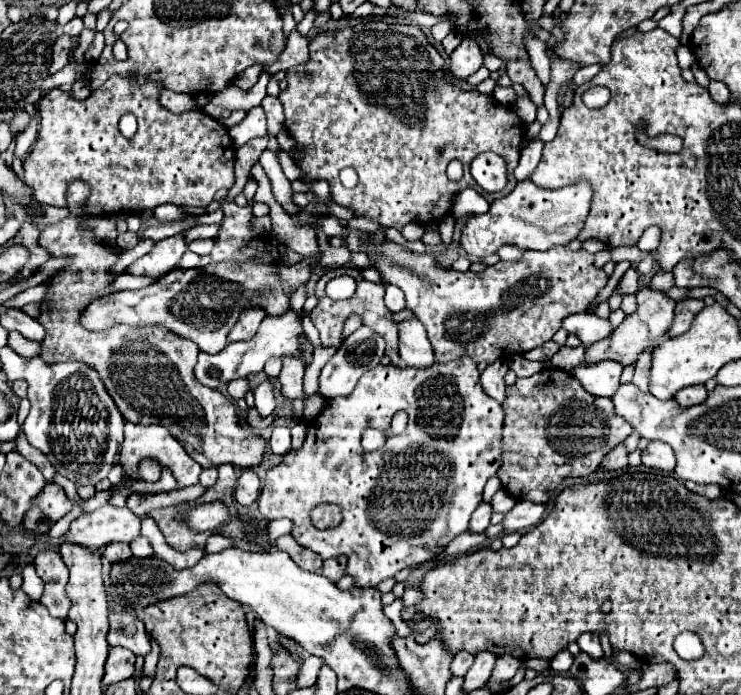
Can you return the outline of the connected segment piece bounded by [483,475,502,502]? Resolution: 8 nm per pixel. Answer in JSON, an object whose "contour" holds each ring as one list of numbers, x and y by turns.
{"contour":[[493,476,491,477,485,487,483,492,483,500,485,502,490,502,492,500,492,497,495,495,495,493,502,488,502,485,500,483,500,480,498,477]]}

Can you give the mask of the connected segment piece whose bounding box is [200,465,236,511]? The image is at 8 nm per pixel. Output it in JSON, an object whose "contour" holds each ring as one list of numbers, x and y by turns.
{"contour":[[220,465,218,467,218,481,214,487,210,487,200,501,212,501,212,499,220,499,224,501,232,511,236,511,236,503,234,503,234,487,236,487,236,471,232,465]]}

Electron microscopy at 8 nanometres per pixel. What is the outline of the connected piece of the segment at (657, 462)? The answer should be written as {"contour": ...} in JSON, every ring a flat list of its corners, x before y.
{"contour":[[650,441,650,445,642,451,642,465,662,471,674,471,676,457,672,453,672,447,660,441]]}

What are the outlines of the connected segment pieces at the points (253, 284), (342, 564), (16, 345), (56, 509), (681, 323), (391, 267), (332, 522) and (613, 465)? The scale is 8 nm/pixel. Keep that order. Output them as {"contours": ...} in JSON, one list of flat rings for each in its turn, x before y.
{"contours":[[[244,261,236,265,210,263,206,267,172,269,158,281,136,291,116,291,100,301,92,301,80,315,80,325,88,331,110,329,112,325,162,325,164,329,194,341,206,353,218,353,226,347,226,335,236,325,240,311,262,307,266,315,280,317,290,307,292,293,310,279,310,263,264,265,262,261]],[[332,557,332,559,326,559,324,565,322,565,322,575,332,579,334,583,346,575,346,557]],[[10,331,8,333,8,347,12,347,18,355,22,355,26,359,34,357,34,355,40,355,40,343,26,339,18,331]],[[46,483,46,487,40,491,40,497,32,501,32,509,28,509,28,517,24,517,22,525,34,533,46,533,58,519,70,513,72,505,74,503,60,485]],[[684,299,684,301,678,301,676,305,676,317,674,317,674,323,668,331,668,337,676,337,680,333,686,333,696,317,696,313,700,313,700,309,704,309,704,301,700,299]],[[386,243,370,255,374,267,382,273,386,283,400,287,406,295,406,307,422,321,428,339,434,347,438,363,448,363,464,355,474,357,476,363,502,359,504,353,526,353,542,343,550,341,560,329,560,321,566,315,588,309,588,303,606,287,608,275,604,269,594,267,594,255,586,251,570,251,566,247,552,247,548,251,524,251,520,261,498,261,486,267,482,273,458,273,454,269,442,269,434,257,427,253,402,251,400,245]],[[320,505,312,511,312,523,318,529,336,527,340,523,340,509,336,505]],[[620,443,620,445,616,445,614,451,610,451,604,457,600,469,604,469,604,467,606,469,620,469,620,467,626,467,626,465,628,465,628,451,626,451,626,445]]]}

